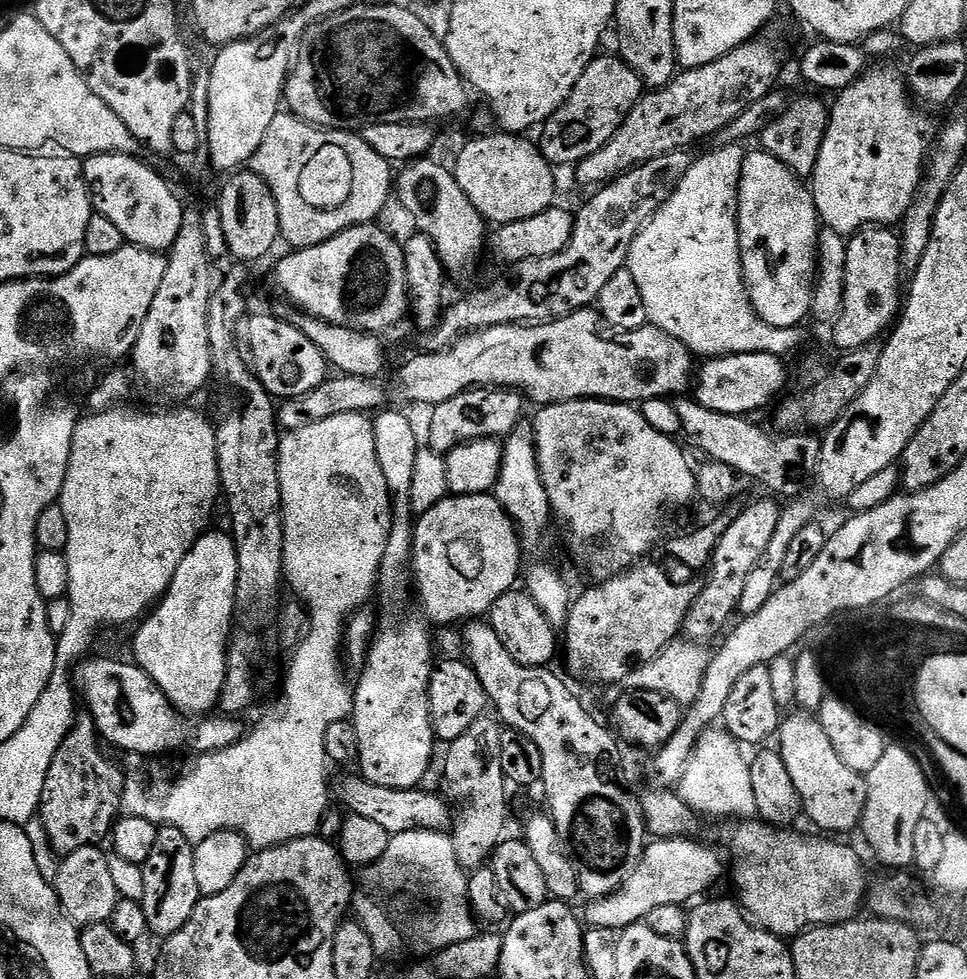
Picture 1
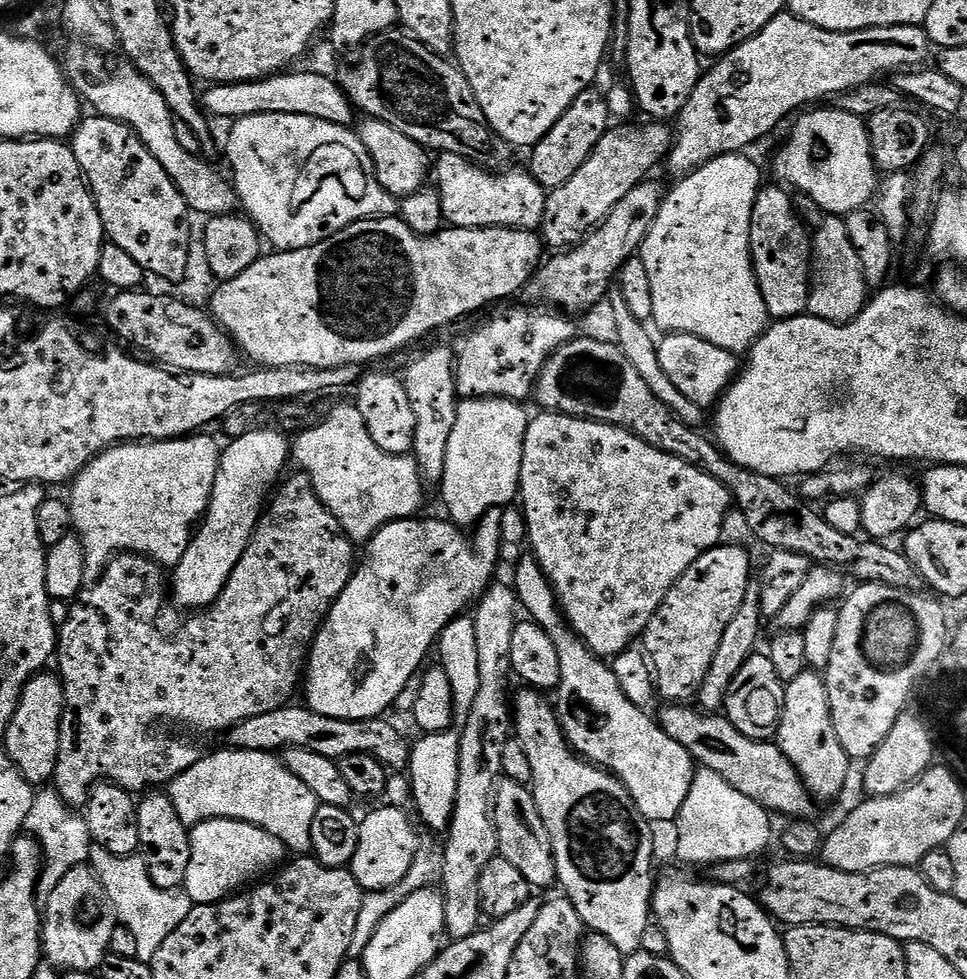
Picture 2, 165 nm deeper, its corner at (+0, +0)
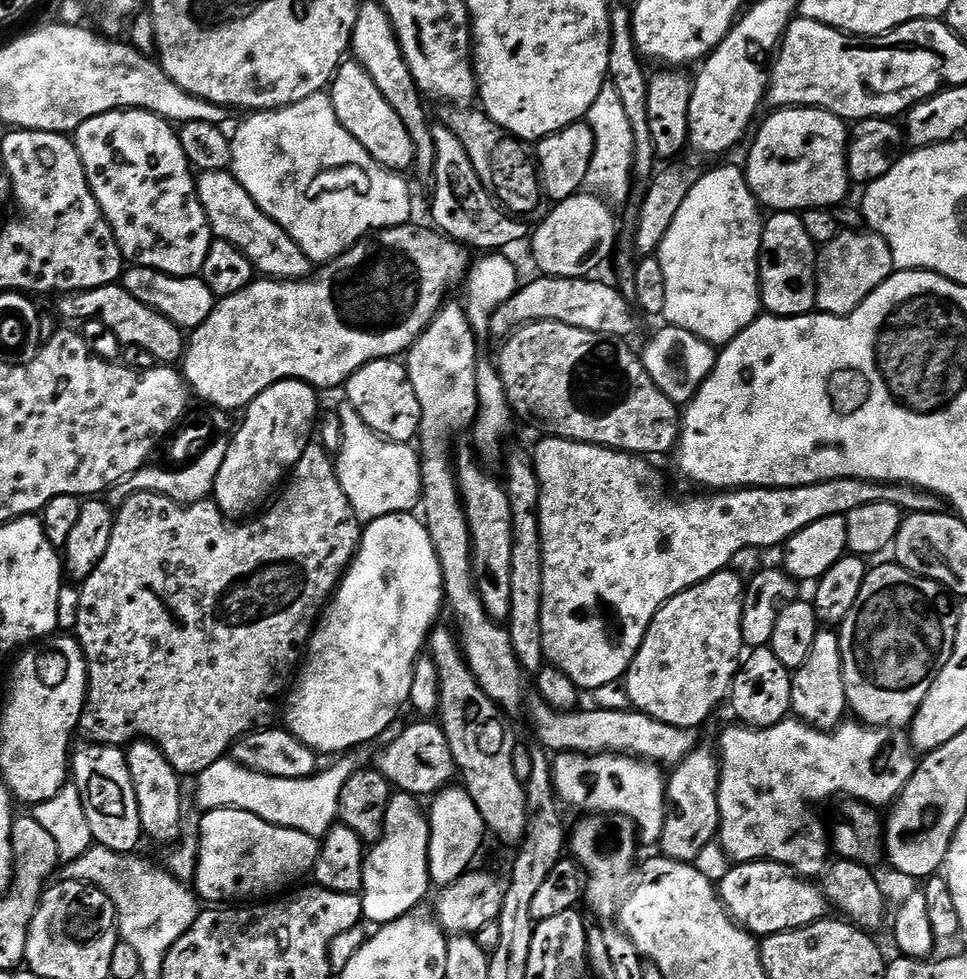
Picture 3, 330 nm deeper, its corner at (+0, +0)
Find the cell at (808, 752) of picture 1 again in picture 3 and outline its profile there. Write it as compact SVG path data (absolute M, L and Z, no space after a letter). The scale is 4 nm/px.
M821 630L814 638L810 658L806 658L806 662L795 669L792 677L792 712L795 719L803 720L814 728L831 730L842 723L848 711L840 633L836 630Z

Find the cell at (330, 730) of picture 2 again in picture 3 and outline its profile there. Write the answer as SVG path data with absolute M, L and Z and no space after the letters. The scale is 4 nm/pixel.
M428 718L416 723L420 724L412 724L409 728L402 729L396 740L390 741L381 750L380 757L374 761L374 767L388 779L395 791L405 792L417 798L431 798L443 788L449 787L457 779L458 773L454 754L450 754L446 734L439 723Z

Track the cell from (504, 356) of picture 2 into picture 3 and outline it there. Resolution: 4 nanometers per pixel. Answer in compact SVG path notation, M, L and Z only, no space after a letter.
M537 275L529 284L521 283L516 293L497 307L492 316L491 335L504 338L517 326L533 320L557 320L566 326L578 326L607 336L631 337L636 328L636 316L630 300L611 283L603 284L597 278L554 278Z

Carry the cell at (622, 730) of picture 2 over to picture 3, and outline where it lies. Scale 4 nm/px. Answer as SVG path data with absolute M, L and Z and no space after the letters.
M561 752L552 760L556 795L567 807L577 808L580 814L607 814L635 824L641 845L656 846L662 838L666 776L660 772L661 765L614 752Z

